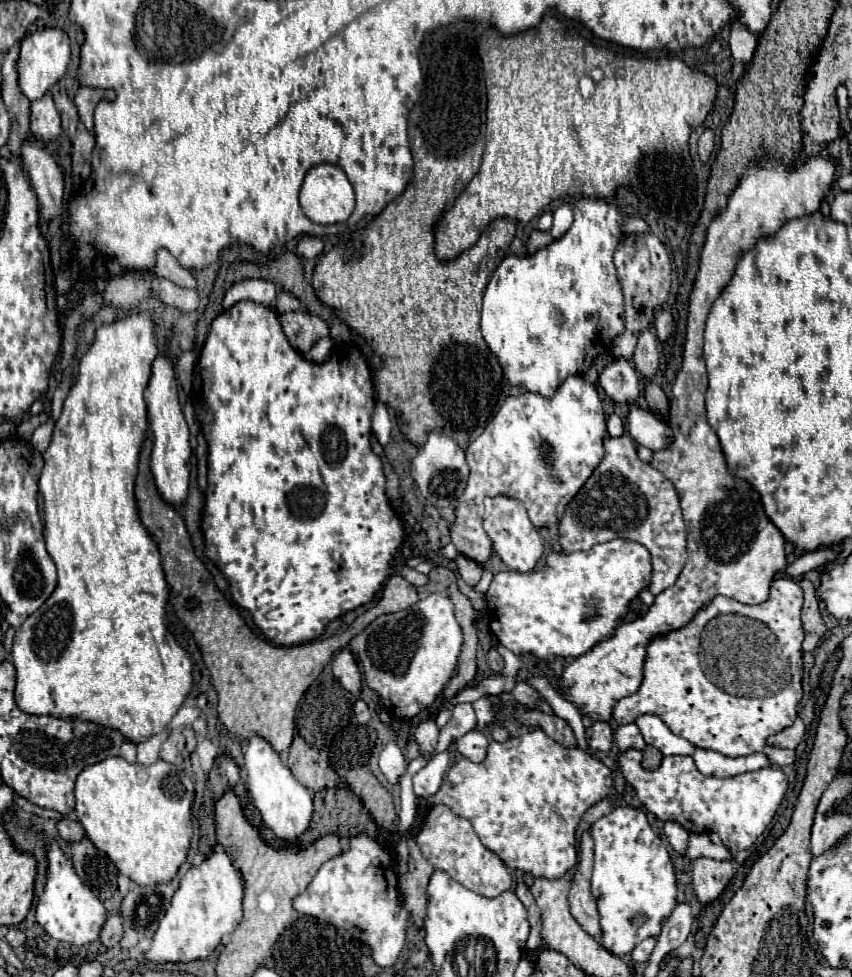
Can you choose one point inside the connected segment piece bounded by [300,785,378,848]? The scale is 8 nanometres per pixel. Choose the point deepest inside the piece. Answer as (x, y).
(338, 810)

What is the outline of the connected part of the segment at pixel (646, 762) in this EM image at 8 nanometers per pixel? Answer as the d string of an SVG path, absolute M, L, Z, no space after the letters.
M648 745L648 747L642 751L642 755L644 755L644 759L642 759L644 769L658 769L658 767L660 767L662 753L660 753L656 747L650 747L650 745Z

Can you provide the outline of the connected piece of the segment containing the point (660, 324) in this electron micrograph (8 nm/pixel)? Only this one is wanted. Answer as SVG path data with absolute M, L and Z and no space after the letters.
M660 311L656 321L654 321L654 331L656 331L656 337L660 341L666 341L672 333L672 315L670 311Z

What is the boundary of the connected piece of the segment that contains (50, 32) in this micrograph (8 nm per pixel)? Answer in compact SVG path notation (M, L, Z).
M44 27L34 31L22 41L22 47L20 47L20 59L18 59L20 91L30 101L40 99L66 73L68 63L70 63L70 37L66 35L66 31L56 27Z

